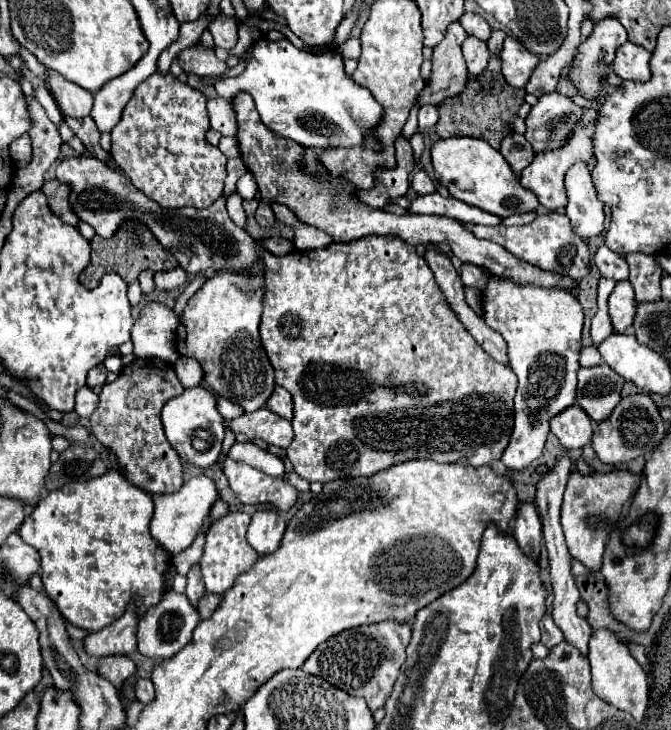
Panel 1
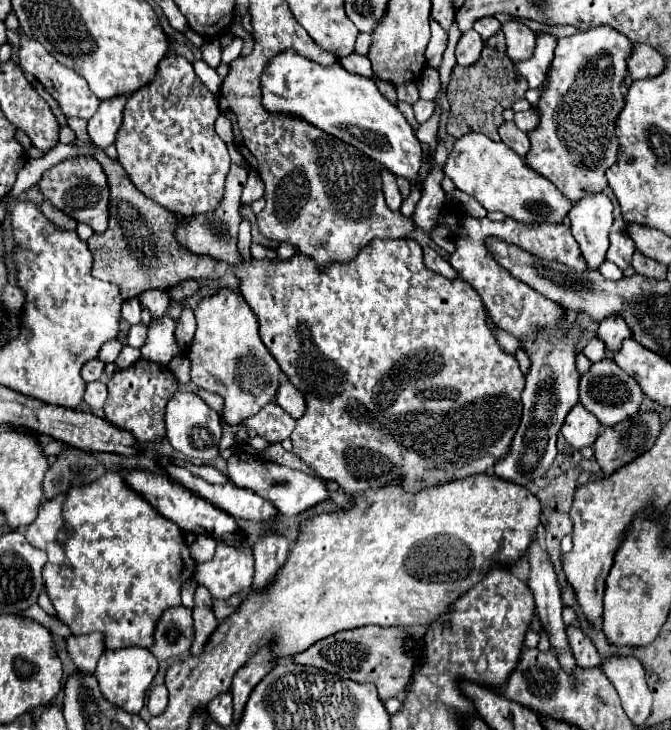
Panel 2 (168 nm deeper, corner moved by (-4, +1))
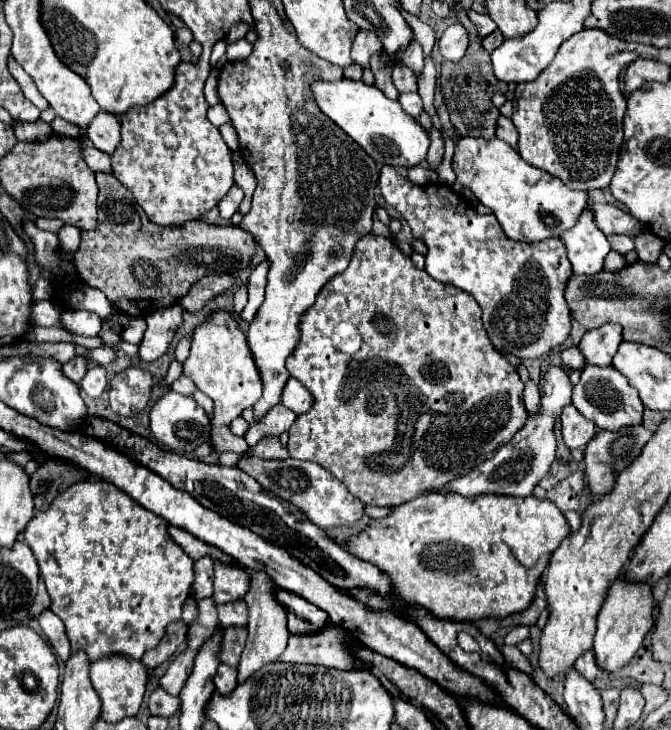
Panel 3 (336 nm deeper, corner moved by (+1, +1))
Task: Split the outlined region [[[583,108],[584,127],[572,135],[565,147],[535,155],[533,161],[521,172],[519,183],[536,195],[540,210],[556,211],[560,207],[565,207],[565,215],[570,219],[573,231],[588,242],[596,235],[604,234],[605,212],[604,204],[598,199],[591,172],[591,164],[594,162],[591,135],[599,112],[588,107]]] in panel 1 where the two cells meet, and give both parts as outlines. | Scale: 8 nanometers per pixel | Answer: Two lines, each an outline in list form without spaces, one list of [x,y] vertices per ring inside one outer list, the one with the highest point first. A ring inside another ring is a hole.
[[[588,107],[583,108],[584,127],[579,129],[579,132],[572,135],[572,138],[565,144],[565,147],[535,155],[533,161],[526,166],[519,176],[520,185],[536,195],[539,208],[542,211],[556,211],[556,209],[567,205],[567,191],[565,189],[564,179],[565,173],[572,167],[572,164],[575,164],[576,161],[585,161],[591,164],[594,162],[591,135],[593,135],[594,125],[597,117],[599,117],[599,112],[598,110]]]
[[[576,161],[565,173],[564,182],[567,191],[565,215],[573,231],[585,242],[604,234],[604,204],[598,199],[591,163]]]

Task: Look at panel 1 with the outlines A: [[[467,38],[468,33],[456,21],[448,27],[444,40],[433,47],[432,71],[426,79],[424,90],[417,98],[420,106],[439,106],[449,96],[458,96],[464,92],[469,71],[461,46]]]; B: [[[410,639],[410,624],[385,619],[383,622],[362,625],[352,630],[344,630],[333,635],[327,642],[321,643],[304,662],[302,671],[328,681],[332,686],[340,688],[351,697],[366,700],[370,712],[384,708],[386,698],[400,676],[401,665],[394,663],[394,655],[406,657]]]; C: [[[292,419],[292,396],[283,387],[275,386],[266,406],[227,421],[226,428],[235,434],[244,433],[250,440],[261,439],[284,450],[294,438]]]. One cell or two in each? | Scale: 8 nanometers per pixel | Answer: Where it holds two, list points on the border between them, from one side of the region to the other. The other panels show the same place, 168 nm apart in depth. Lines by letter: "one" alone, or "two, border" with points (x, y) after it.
A: one
B: one
C: two, border (265, 408), (271, 409), (282, 418), (290, 421)

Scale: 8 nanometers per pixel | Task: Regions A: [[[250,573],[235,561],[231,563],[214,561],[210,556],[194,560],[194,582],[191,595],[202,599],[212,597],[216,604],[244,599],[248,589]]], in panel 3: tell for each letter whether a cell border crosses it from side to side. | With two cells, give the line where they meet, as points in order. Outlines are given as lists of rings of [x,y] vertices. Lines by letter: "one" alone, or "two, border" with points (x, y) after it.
A: two, border (214, 561), (211, 577), (212, 596)

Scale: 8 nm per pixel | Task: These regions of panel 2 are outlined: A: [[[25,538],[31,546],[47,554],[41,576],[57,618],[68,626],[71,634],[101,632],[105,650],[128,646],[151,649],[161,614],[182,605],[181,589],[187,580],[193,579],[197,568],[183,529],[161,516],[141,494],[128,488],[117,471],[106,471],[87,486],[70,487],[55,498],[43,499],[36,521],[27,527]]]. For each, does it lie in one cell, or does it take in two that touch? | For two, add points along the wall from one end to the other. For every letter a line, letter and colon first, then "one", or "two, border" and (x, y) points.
A: one

